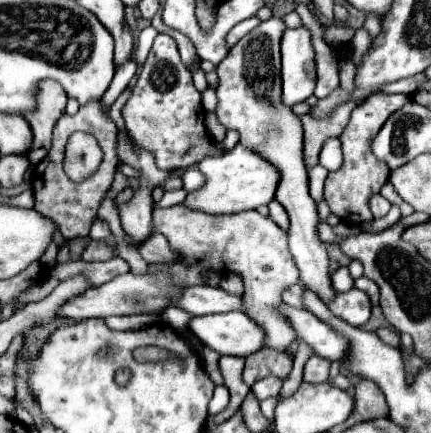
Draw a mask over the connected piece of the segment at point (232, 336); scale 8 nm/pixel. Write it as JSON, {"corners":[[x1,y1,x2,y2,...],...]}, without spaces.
{"corners":[[246,313,202,315,190,321,190,331,220,355,248,357,264,347,264,329]]}

